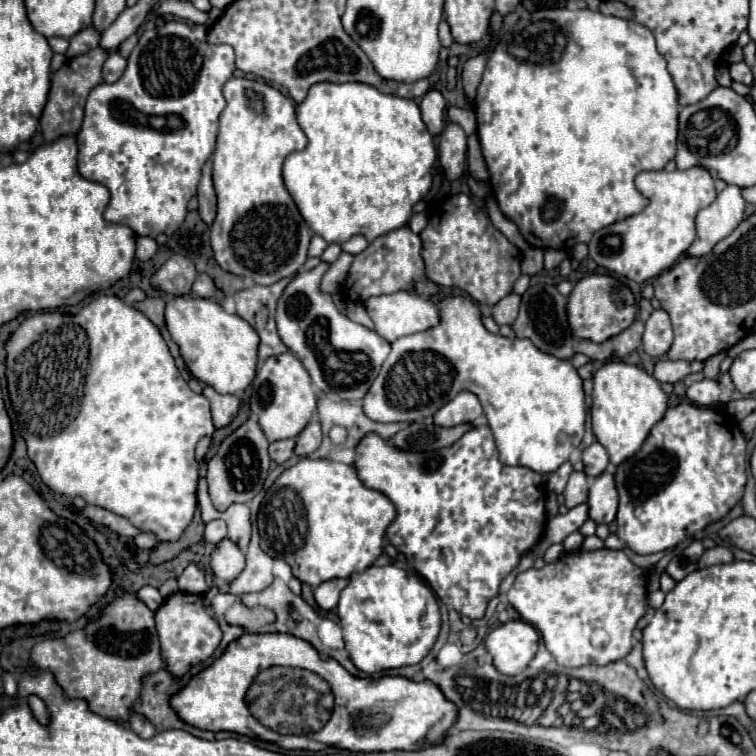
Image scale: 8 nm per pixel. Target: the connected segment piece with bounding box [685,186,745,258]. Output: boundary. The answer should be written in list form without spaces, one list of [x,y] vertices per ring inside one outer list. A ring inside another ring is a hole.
[[[727,186],[721,194],[717,194],[711,206],[697,212],[697,236],[685,254],[695,258],[709,254],[715,244],[729,236],[729,232],[733,232],[733,228],[737,228],[737,224],[743,220],[743,208],[745,200],[741,198],[741,188]]]

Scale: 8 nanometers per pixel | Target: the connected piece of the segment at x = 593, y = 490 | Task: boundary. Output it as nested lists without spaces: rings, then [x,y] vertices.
[[[605,470],[593,480],[589,488],[589,518],[599,524],[611,524],[617,514],[617,490],[613,480],[613,470]]]

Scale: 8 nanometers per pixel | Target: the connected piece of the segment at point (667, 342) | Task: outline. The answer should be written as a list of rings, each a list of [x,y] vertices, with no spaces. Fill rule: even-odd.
[[[655,310],[645,322],[643,332],[643,350],[649,356],[663,356],[673,344],[673,330],[665,310]]]

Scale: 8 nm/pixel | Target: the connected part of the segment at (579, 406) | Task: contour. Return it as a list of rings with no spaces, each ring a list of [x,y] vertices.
[[[447,298],[439,304],[439,310],[441,310],[441,324],[437,328],[431,328],[429,332],[419,332],[419,334],[413,334],[413,336],[405,336],[405,338],[399,338],[391,344],[391,352],[387,356],[387,360],[383,362],[377,378],[373,380],[371,388],[367,390],[367,394],[363,396],[361,400],[361,406],[363,406],[363,412],[367,418],[375,420],[375,422],[421,422],[425,420],[427,416],[433,416],[441,406],[445,406],[447,402],[451,402],[459,392],[473,392],[479,402],[483,404],[483,410],[485,410],[485,416],[487,416],[487,422],[493,430],[493,436],[495,436],[495,442],[497,442],[497,450],[499,450],[499,456],[501,456],[501,462],[503,464],[509,464],[509,466],[525,466],[537,474],[551,474],[555,472],[563,462],[569,460],[571,452],[581,444],[583,440],[583,432],[585,432],[585,394],[583,394],[583,380],[579,378],[577,370],[573,368],[571,362],[565,362],[565,360],[557,360],[555,356],[549,356],[541,350],[537,350],[533,346],[531,340],[519,340],[519,338],[503,338],[499,334],[491,334],[483,328],[481,324],[481,312],[479,308],[465,300],[465,298]]]

